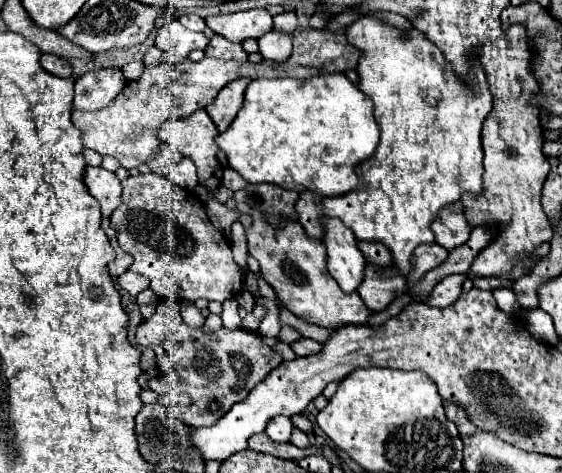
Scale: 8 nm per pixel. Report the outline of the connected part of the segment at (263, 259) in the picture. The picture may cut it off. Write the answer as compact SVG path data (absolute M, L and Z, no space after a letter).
M252 210L250 216L252 224L246 228L248 252L260 262L264 280L276 290L278 298L290 312L324 328L340 328L346 324L358 326L366 322L370 310L366 310L362 298L356 292L344 294L336 280L328 274L322 242L308 238L296 220L282 218L280 226L272 226L260 210Z

